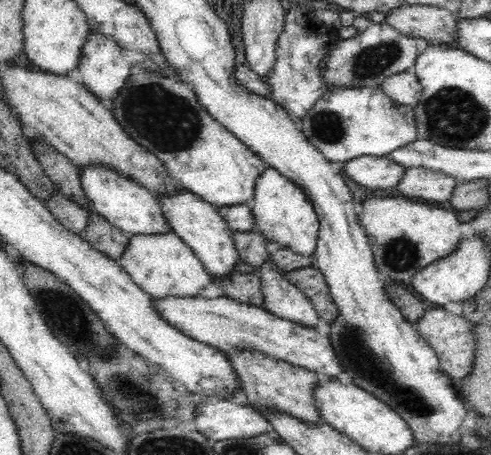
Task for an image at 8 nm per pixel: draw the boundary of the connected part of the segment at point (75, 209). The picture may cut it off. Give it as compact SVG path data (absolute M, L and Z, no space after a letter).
M58 192L46 201L46 207L73 234L81 234L89 224L90 213L86 211L86 208L79 207L77 203L73 203L73 201L67 199L67 196Z

